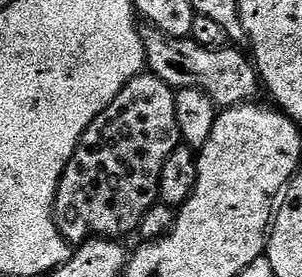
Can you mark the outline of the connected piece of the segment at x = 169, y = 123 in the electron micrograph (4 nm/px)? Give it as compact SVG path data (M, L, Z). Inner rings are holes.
M143 71L139 73L138 76L133 77L133 79L122 88L120 95L116 95L116 99L112 99L112 103L108 103L108 107L104 107L104 111L100 111L100 115L96 115L96 119L92 119L88 131L84 131L84 135L80 139L80 143L68 163L68 167L60 179L58 190L56 191L56 199L54 200L54 222L60 231L60 235L63 239L69 241L71 246L77 247L81 245L82 242L96 237L126 239L129 233L133 234L135 230L137 230L138 224L144 219L144 215L156 204L158 201L160 171L164 171L164 162L168 159L168 155L172 155L172 151L182 141L180 127L176 123L176 99L174 98L174 94L175 90L171 89L168 83L161 81L154 73Z

